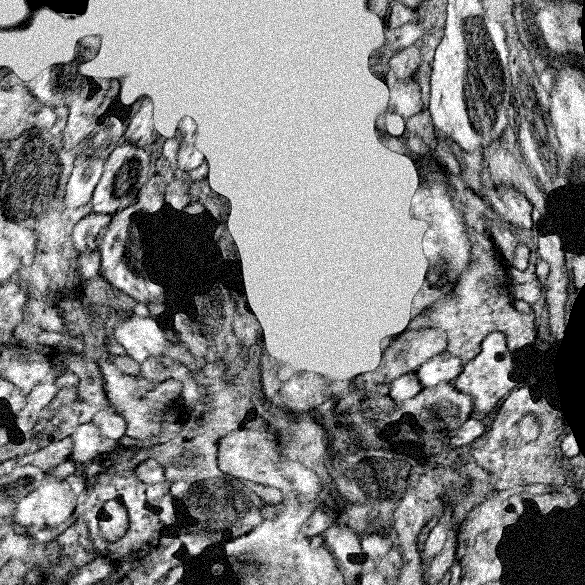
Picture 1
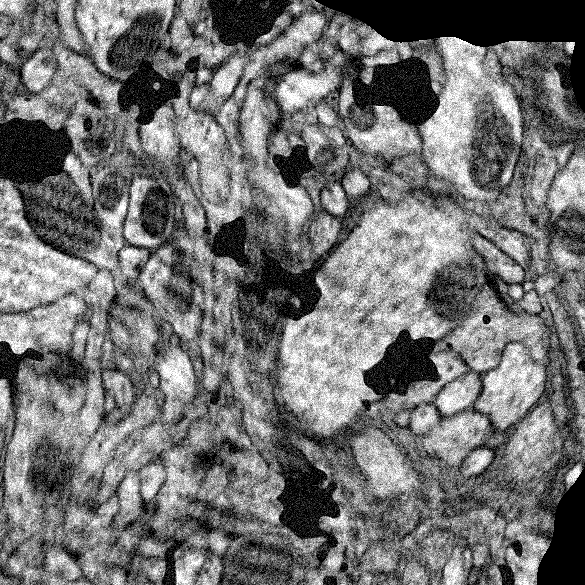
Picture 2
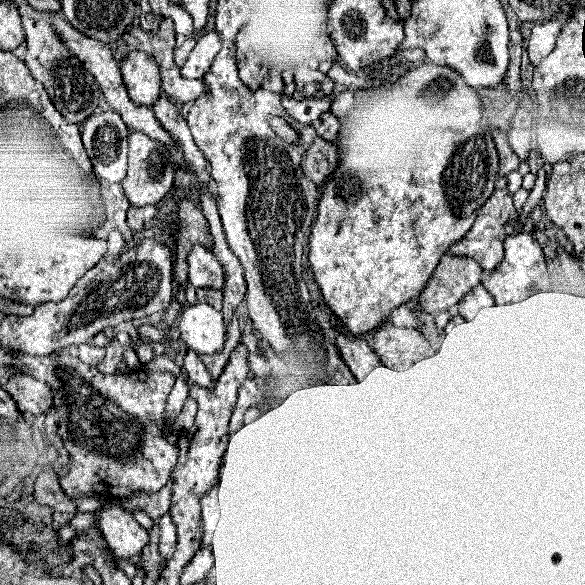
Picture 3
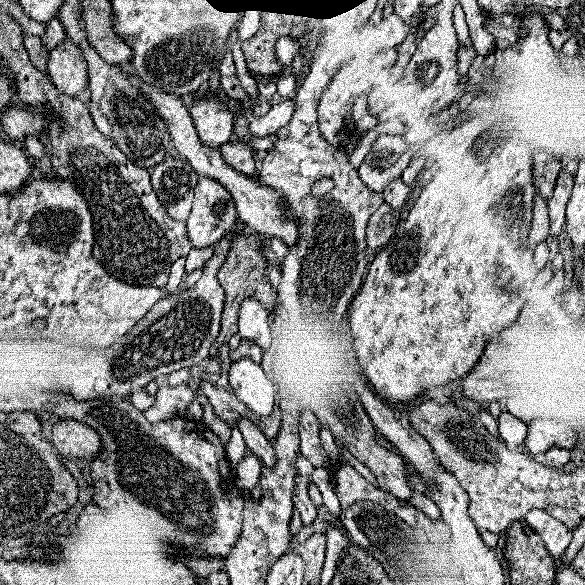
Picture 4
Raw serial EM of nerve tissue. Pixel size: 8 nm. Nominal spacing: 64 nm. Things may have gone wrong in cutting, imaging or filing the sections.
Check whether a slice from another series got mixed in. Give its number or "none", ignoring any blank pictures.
none

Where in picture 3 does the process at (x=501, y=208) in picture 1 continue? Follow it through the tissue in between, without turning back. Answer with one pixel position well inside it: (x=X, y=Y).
(x=520, y=134)

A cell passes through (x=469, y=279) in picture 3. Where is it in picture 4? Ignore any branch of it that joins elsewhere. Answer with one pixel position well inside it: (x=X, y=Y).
(x=490, y=385)

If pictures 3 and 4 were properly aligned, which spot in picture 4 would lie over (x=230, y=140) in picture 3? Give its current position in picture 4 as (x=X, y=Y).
(x=300, y=193)

